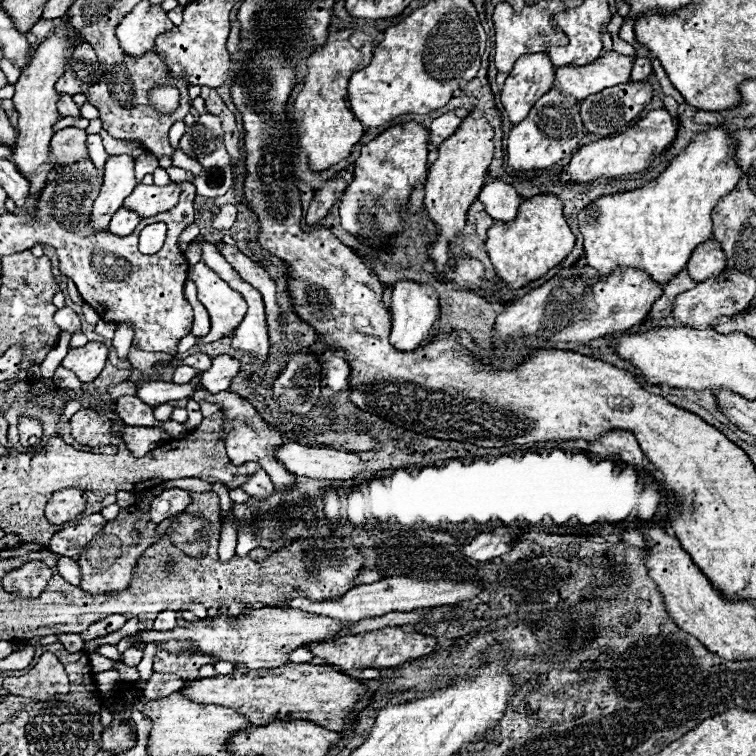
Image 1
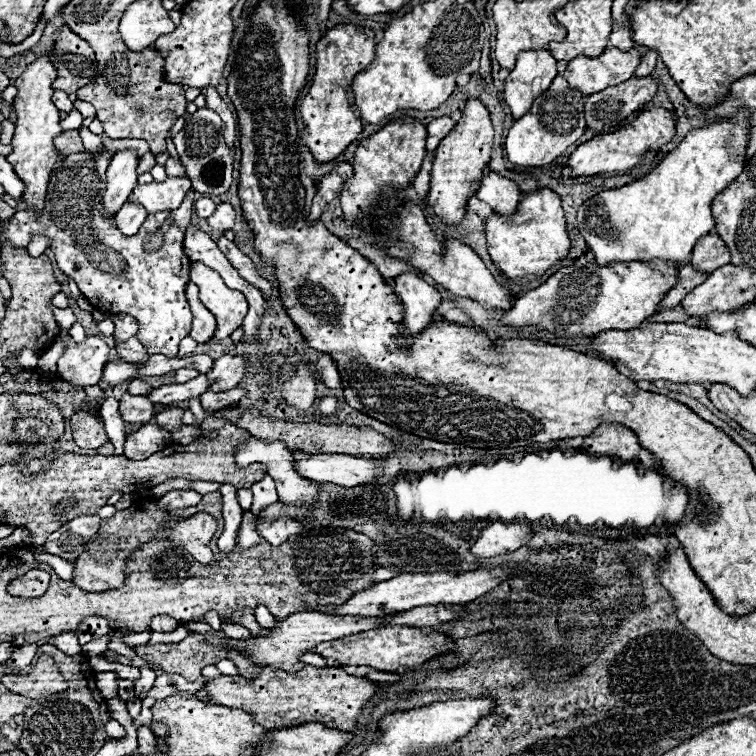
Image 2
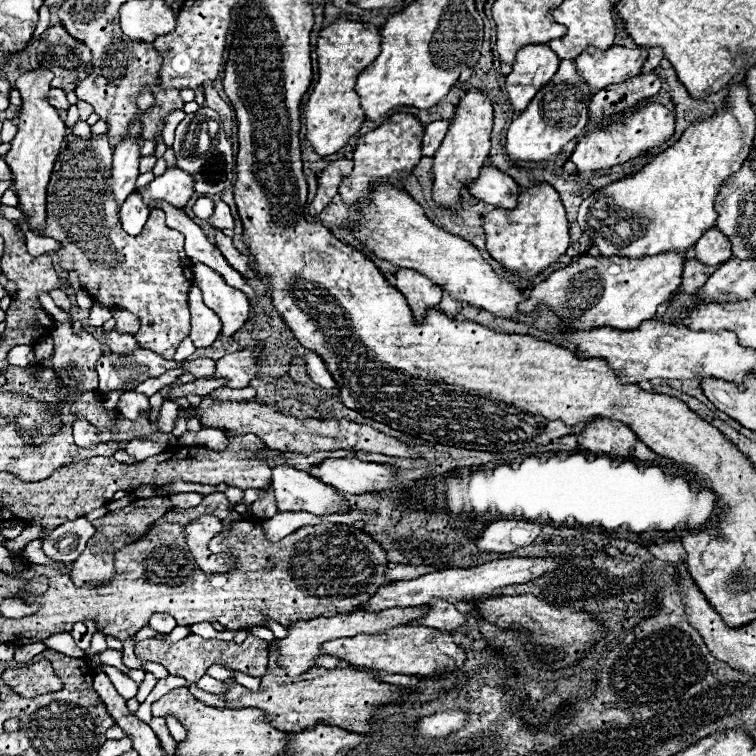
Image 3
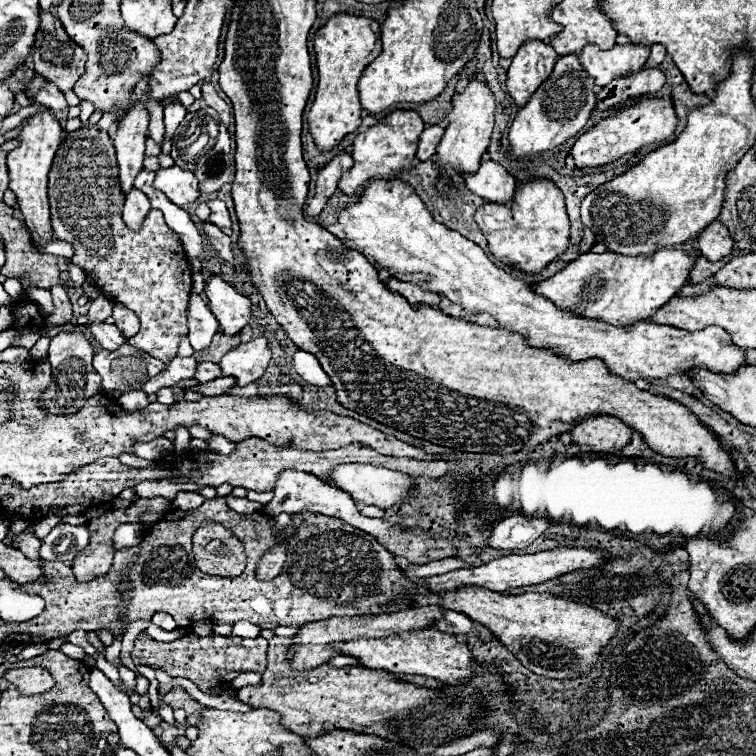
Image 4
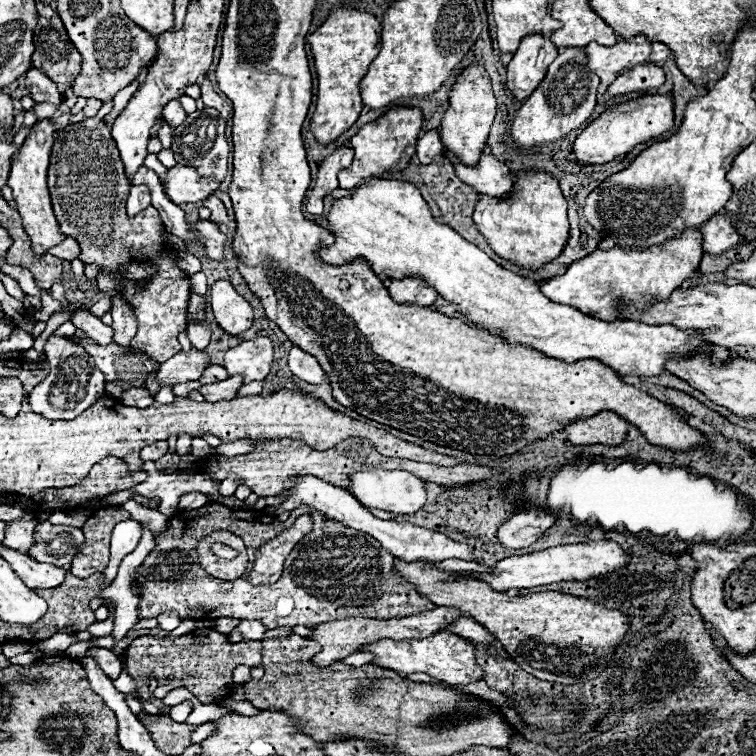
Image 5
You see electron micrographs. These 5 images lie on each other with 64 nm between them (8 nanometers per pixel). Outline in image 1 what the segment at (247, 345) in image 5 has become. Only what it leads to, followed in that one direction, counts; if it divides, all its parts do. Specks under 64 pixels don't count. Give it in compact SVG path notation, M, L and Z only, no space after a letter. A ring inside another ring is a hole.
M222 354L222 356L216 356L212 360L212 366L210 370L202 372L202 386L204 390L208 390L210 394L216 394L216 392L224 392L230 388L232 380L236 378L236 374L240 372L240 362L228 354Z

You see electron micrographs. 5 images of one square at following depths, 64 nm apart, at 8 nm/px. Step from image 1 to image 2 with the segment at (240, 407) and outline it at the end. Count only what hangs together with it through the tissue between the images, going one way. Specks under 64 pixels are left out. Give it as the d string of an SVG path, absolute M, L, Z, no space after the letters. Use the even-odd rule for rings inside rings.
M252 438L246 446L238 448L234 456L236 456L238 466L248 466L248 464L254 464L254 462L266 464L268 466L268 474L276 482L276 490L278 490L278 496L280 496L282 504L288 504L288 506L308 506L308 508L316 506L318 496L320 496L320 484L316 484L312 480L304 480L304 476L296 476L296 468L292 468L292 452L286 450L284 442L268 444L264 440Z

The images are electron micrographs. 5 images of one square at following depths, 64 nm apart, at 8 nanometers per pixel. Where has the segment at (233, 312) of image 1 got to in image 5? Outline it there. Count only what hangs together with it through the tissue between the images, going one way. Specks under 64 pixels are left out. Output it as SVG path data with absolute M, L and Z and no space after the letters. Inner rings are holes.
M216 280L210 286L210 304L214 320L226 334L238 336L252 326L252 306L228 280Z

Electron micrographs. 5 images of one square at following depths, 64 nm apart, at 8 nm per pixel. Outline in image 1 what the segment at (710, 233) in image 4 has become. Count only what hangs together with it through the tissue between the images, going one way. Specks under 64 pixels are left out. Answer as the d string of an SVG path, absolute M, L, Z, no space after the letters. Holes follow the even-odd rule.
M714 238L706 240L704 244L698 244L688 262L688 274L696 282L704 282L720 274L724 268L726 268L726 254L720 248L720 242L716 242Z

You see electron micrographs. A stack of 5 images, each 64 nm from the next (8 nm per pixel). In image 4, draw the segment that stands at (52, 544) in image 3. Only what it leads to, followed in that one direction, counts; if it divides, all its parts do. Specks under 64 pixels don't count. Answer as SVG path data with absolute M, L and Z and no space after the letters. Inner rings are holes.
M58 524L50 530L46 538L42 538L40 546L40 558L42 560L60 560L70 562L74 556L84 550L88 544L88 528L86 526L70 526L70 524Z

